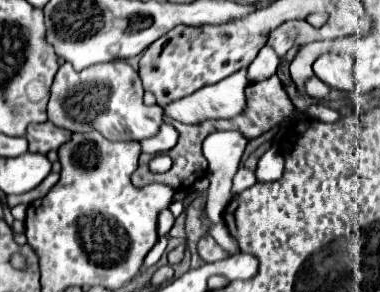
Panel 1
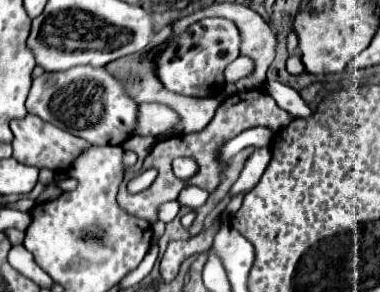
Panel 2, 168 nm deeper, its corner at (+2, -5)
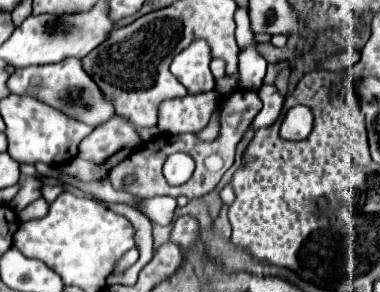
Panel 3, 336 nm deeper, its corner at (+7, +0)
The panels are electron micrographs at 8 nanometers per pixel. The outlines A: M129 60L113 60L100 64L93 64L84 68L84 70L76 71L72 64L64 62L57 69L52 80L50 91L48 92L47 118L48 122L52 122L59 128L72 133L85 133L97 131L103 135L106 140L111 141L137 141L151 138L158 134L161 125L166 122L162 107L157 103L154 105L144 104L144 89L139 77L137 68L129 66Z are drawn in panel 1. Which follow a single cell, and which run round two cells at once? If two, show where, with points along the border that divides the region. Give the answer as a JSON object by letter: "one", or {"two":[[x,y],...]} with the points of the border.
{"A":"one"}

